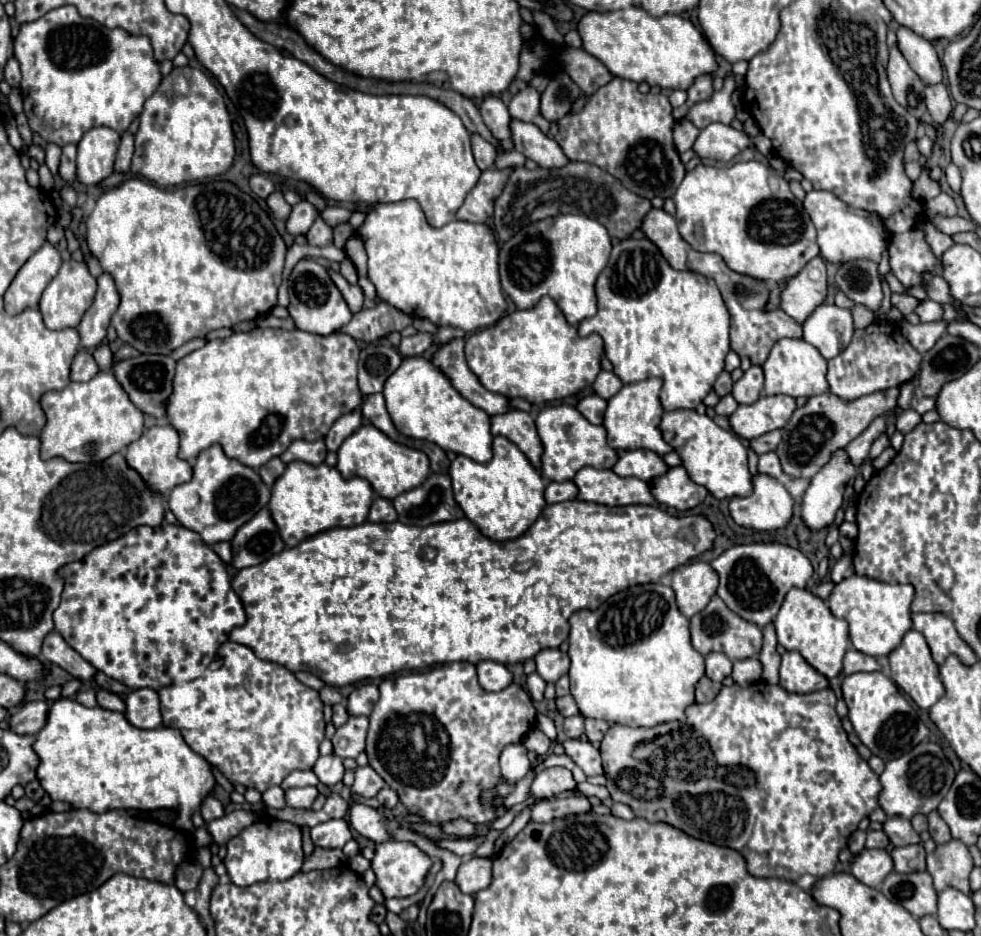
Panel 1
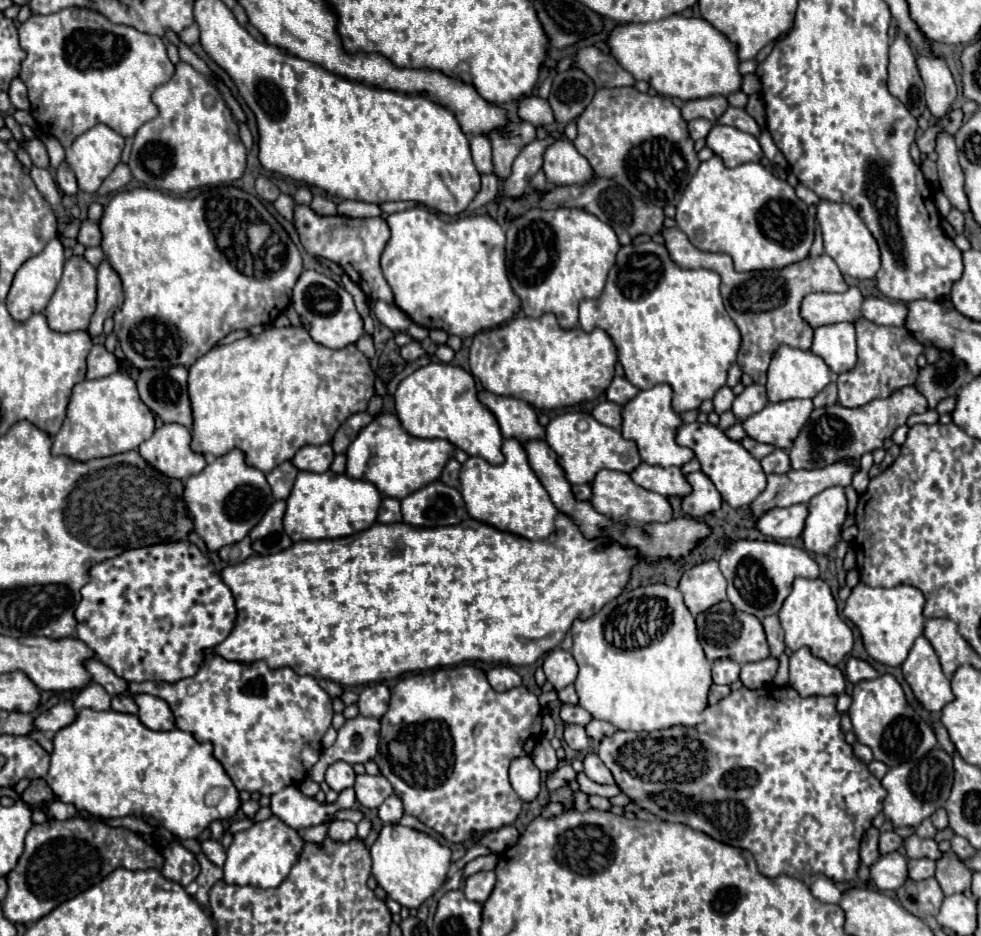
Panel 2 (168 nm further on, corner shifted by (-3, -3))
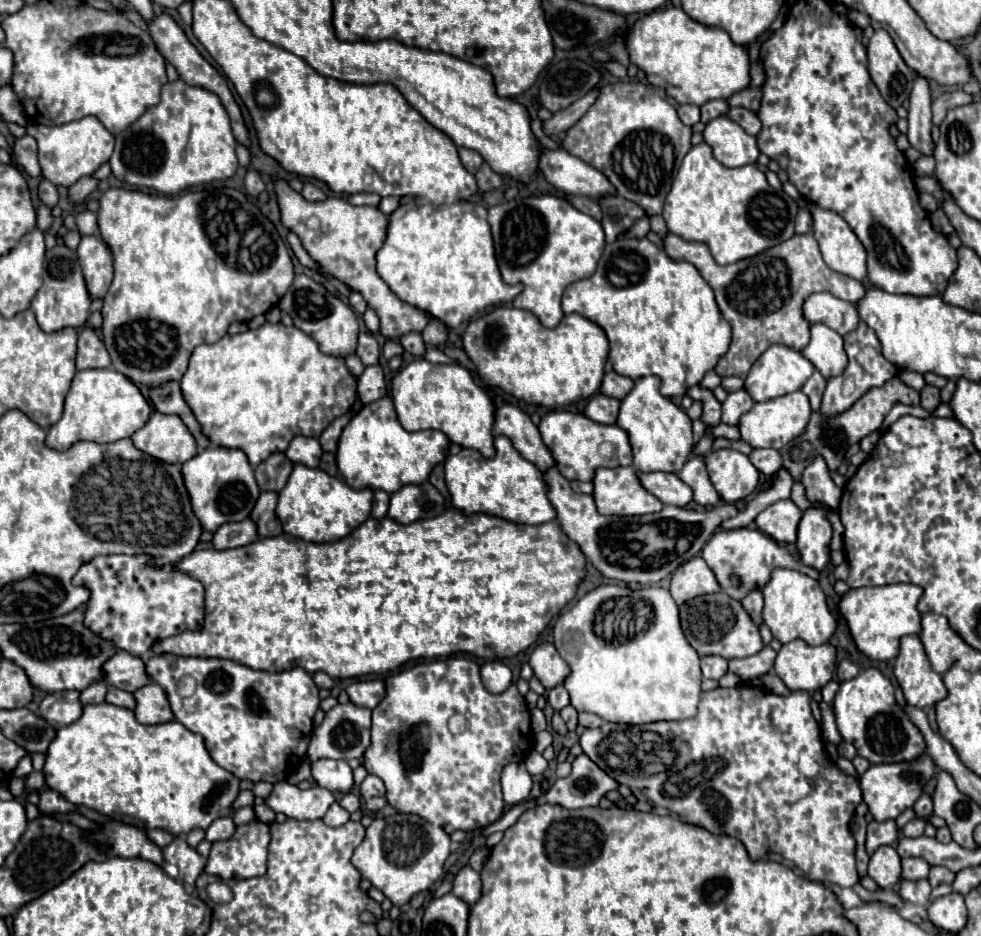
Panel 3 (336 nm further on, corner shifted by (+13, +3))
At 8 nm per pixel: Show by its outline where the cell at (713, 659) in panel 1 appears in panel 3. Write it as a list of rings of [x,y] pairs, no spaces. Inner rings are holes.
[[[702,656],[702,674],[704,678],[720,680],[728,672],[728,660],[722,656]]]

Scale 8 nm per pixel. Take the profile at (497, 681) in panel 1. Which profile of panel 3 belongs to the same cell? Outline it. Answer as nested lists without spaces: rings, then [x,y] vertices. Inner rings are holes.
[[[494,660],[494,662],[486,662],[482,666],[482,684],[488,692],[500,694],[500,692],[508,690],[510,682],[512,682],[512,672],[506,664]]]

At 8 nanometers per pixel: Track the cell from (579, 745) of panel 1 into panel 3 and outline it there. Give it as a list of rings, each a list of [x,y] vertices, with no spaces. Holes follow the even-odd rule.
[[[580,754],[572,762],[570,776],[558,778],[544,794],[544,800],[568,808],[598,806],[606,792],[616,788],[618,782],[614,778],[610,778],[602,768],[598,768],[586,754]]]

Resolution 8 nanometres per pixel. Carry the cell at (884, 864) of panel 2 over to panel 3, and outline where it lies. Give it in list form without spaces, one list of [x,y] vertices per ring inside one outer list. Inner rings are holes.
[[[880,846],[868,864],[868,876],[880,886],[888,888],[900,880],[900,856],[894,846]]]

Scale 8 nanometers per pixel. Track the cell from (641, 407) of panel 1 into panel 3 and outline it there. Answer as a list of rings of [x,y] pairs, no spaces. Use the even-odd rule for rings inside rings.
[[[644,376],[636,380],[632,392],[620,404],[618,426],[630,434],[634,468],[638,472],[680,472],[692,454],[692,420],[670,398],[660,394],[660,378]]]

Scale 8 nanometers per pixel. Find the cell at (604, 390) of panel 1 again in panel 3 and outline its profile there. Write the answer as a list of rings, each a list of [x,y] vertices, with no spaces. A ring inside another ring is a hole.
[[[608,372],[608,374],[604,376],[604,380],[602,380],[600,392],[602,392],[604,396],[622,400],[632,388],[634,388],[634,380],[632,380],[632,378],[620,376],[620,374],[616,374],[616,372]]]

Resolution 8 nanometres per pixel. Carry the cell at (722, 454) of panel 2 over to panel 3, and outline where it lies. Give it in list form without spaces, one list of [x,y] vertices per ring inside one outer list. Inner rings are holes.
[[[718,450],[706,456],[710,480],[728,504],[738,504],[752,496],[760,484],[760,472],[752,466],[748,456],[736,450]]]

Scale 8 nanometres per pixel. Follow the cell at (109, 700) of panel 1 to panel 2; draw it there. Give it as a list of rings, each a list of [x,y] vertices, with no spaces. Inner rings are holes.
[[[116,694],[112,696],[112,710],[116,712],[128,712],[128,714],[136,714],[138,708],[134,704],[134,698],[128,694]]]

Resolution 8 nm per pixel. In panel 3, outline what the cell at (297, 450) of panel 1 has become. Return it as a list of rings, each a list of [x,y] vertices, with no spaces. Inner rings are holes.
[[[296,436],[290,442],[286,454],[294,464],[304,464],[308,468],[316,468],[320,464],[320,458],[322,458],[322,448],[320,448],[320,442],[316,438]]]

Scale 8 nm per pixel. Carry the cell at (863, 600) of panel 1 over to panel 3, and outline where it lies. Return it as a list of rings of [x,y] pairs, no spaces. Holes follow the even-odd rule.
[[[888,584],[856,588],[842,596],[840,612],[844,614],[852,638],[862,654],[872,660],[892,660],[898,656],[900,638],[908,634],[920,634],[920,612],[916,608],[922,588],[916,584]]]

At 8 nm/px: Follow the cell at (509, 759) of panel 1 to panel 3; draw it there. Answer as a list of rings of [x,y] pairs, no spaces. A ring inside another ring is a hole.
[[[522,762],[508,764],[502,770],[502,794],[508,806],[514,806],[526,800],[530,796],[530,790],[532,790],[532,778]]]

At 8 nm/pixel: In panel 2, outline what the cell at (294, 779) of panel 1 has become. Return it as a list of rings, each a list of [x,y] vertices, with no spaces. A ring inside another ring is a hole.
[[[356,716],[348,720],[338,730],[336,742],[322,752],[320,760],[308,772],[308,778],[314,782],[322,782],[322,772],[338,760],[344,760],[348,764],[356,762],[364,764],[372,760],[378,752],[378,732],[380,732],[380,722],[376,718]]]

